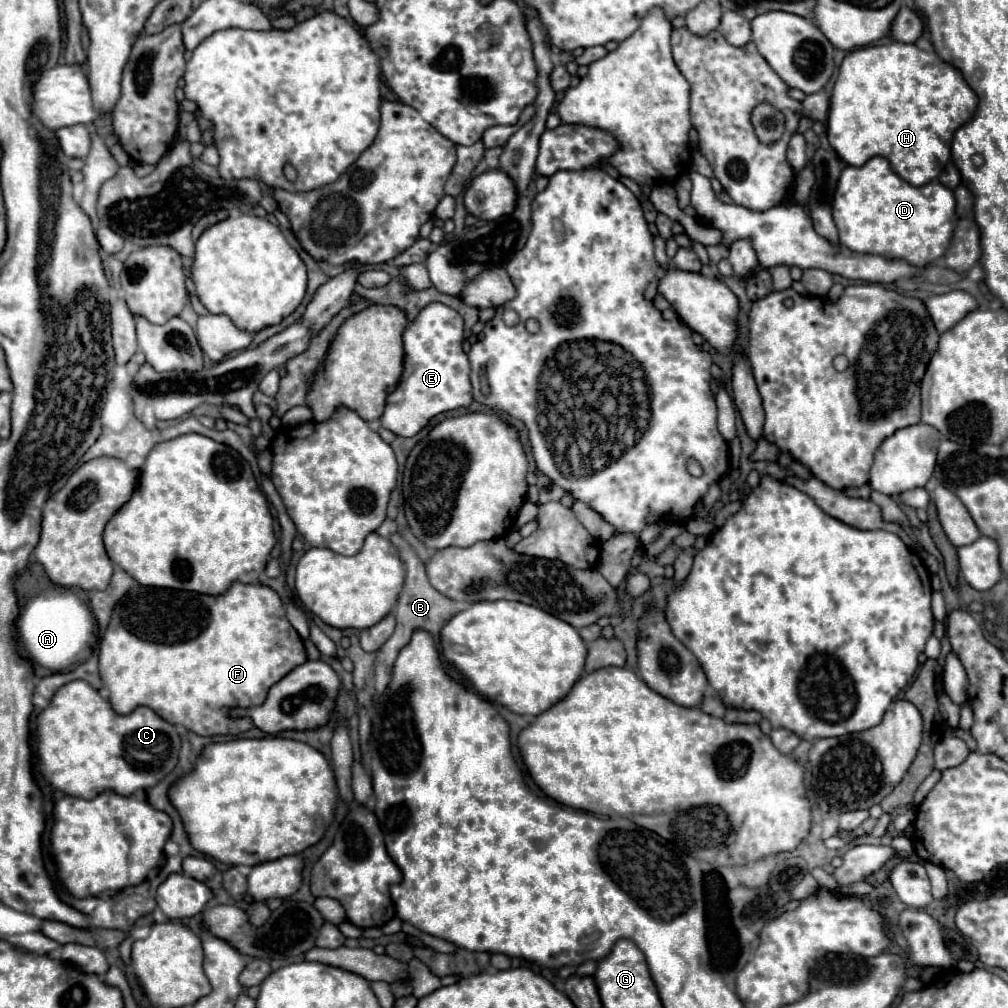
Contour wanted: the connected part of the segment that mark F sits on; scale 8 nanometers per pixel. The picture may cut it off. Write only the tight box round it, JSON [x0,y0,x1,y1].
[99,583,307,735]

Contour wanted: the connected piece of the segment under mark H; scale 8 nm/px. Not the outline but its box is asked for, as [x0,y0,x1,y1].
[827,41,977,187]

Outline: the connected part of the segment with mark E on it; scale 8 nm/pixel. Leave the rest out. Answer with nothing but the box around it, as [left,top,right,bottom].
[379,303,473,437]

